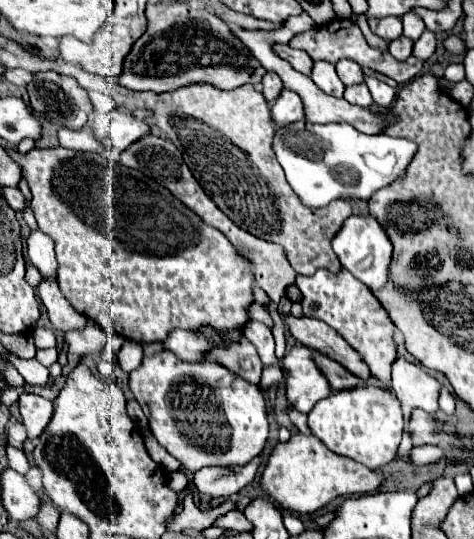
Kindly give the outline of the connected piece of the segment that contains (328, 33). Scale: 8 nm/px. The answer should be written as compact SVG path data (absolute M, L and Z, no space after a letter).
M333 18L329 24L325 26L315 26L303 34L297 34L295 38L289 40L289 46L291 48L299 48L299 50L305 50L313 60L325 60L325 62L331 62L331 64L337 64L341 58L349 58L349 60L355 60L359 66L363 68L371 68L371 70L377 70L377 72L383 72L387 74L389 78L392 78L398 84L404 84L409 82L411 78L415 78L421 68L423 68L423 60L417 60L415 56L407 58L405 62L395 62L395 58L387 54L381 54L377 50L373 50L365 36L361 34L359 26L353 22L353 20L341 20L341 18Z

